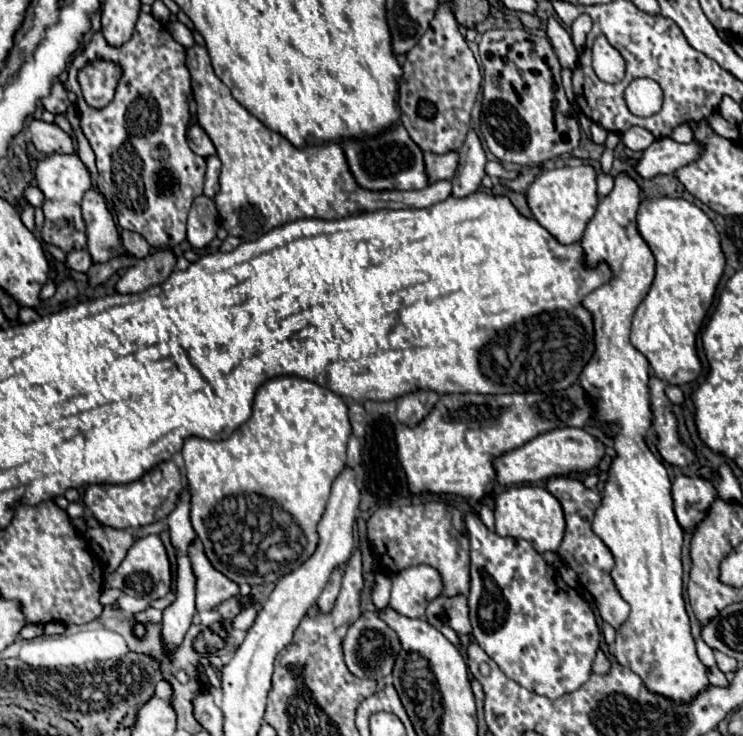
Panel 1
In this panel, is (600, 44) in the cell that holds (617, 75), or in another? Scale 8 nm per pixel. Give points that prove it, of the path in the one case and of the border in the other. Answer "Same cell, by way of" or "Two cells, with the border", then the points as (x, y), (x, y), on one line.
Same cell, by way of (605, 60)

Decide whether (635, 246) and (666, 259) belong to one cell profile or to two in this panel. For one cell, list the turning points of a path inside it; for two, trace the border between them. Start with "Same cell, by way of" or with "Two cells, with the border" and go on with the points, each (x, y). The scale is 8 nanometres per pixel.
Two cells, with the border (639, 207), (636, 217), (637, 230), (651, 249), (656, 260), (655, 277), (647, 294)

